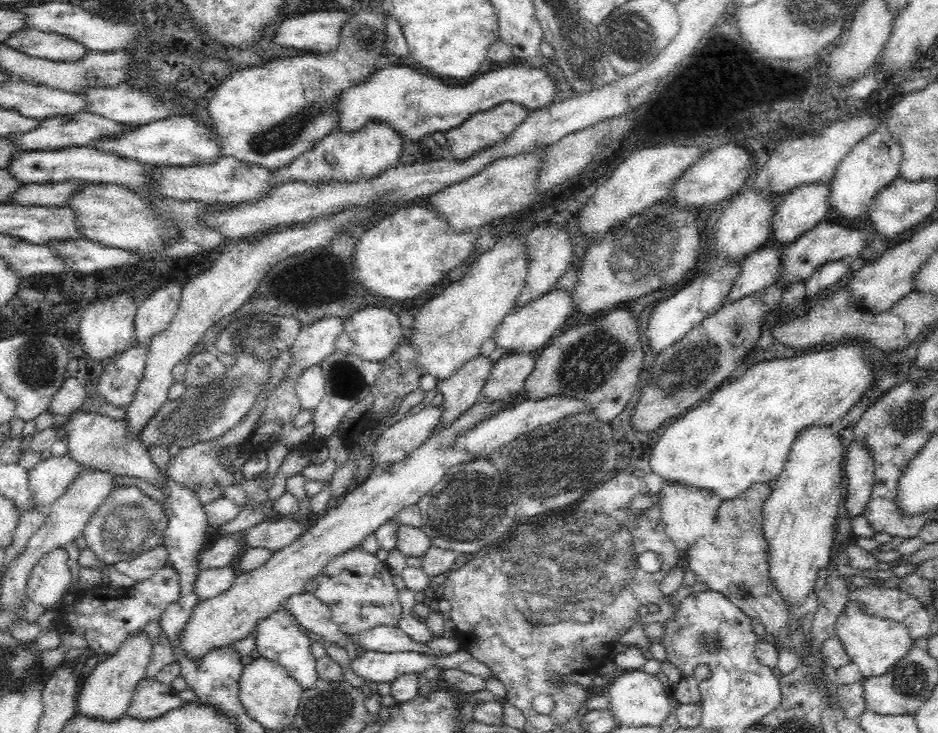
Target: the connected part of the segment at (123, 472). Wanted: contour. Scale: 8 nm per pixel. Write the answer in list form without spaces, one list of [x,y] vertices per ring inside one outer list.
[[[79,409],[72,410],[66,416],[57,416],[55,426],[58,428],[59,435],[67,441],[66,454],[84,467],[105,470],[119,476],[136,476],[146,480],[148,484],[158,484],[160,476],[166,473],[152,463],[147,446],[140,439],[128,441],[126,437],[128,427],[124,420],[117,421],[101,413]]]

